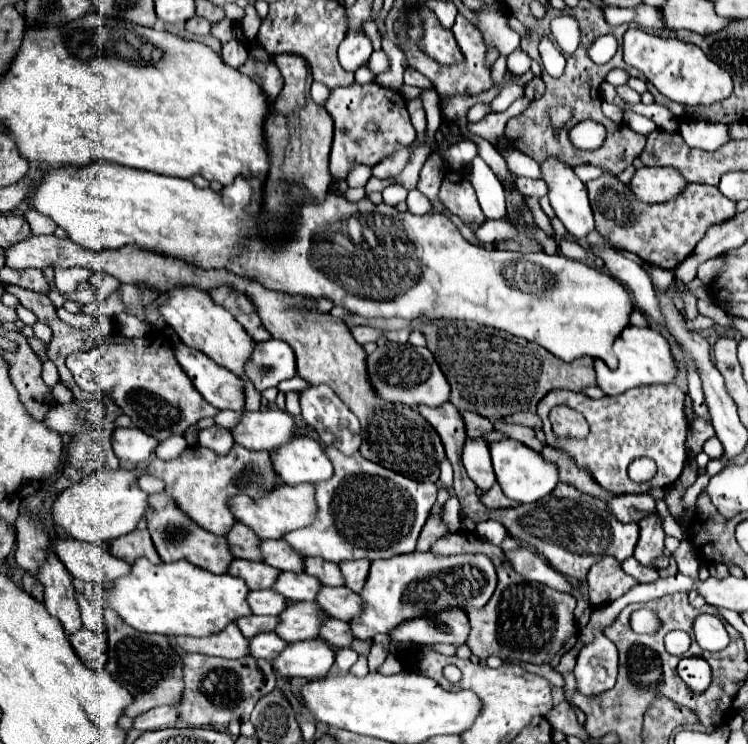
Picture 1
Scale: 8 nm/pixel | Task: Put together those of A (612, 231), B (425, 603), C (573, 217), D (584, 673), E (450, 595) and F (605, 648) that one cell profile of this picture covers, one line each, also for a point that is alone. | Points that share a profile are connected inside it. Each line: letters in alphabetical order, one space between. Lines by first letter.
A
B E
C
D F

